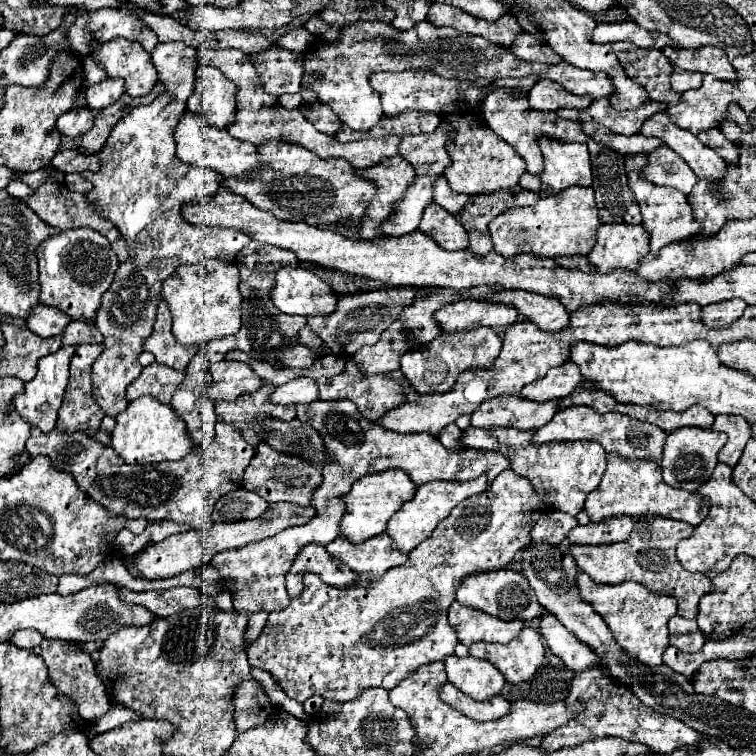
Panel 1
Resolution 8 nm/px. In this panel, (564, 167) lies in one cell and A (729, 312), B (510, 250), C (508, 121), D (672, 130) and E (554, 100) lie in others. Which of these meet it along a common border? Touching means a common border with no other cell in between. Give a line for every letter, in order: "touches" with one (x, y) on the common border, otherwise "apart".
A: apart
B: touches (565, 188)
C: touches (553, 139)
D: apart
E: apart

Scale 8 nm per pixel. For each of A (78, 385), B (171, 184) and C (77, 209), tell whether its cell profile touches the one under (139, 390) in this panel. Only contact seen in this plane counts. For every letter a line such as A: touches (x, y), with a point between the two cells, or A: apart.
A: apart
B: touches (129, 384)
C: apart

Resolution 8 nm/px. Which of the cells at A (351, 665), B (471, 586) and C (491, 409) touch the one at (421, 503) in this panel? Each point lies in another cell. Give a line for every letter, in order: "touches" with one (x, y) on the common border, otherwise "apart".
A: touches (448, 515)
B: apart
C: apart

